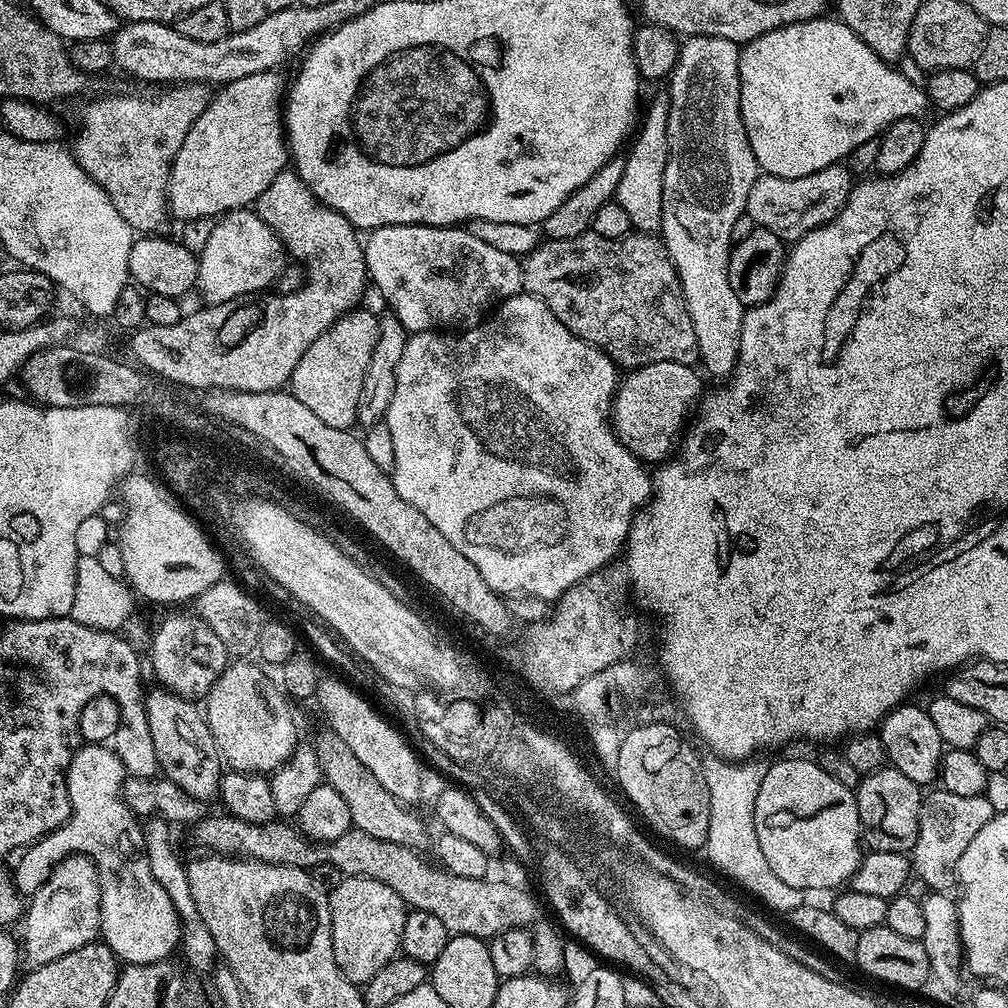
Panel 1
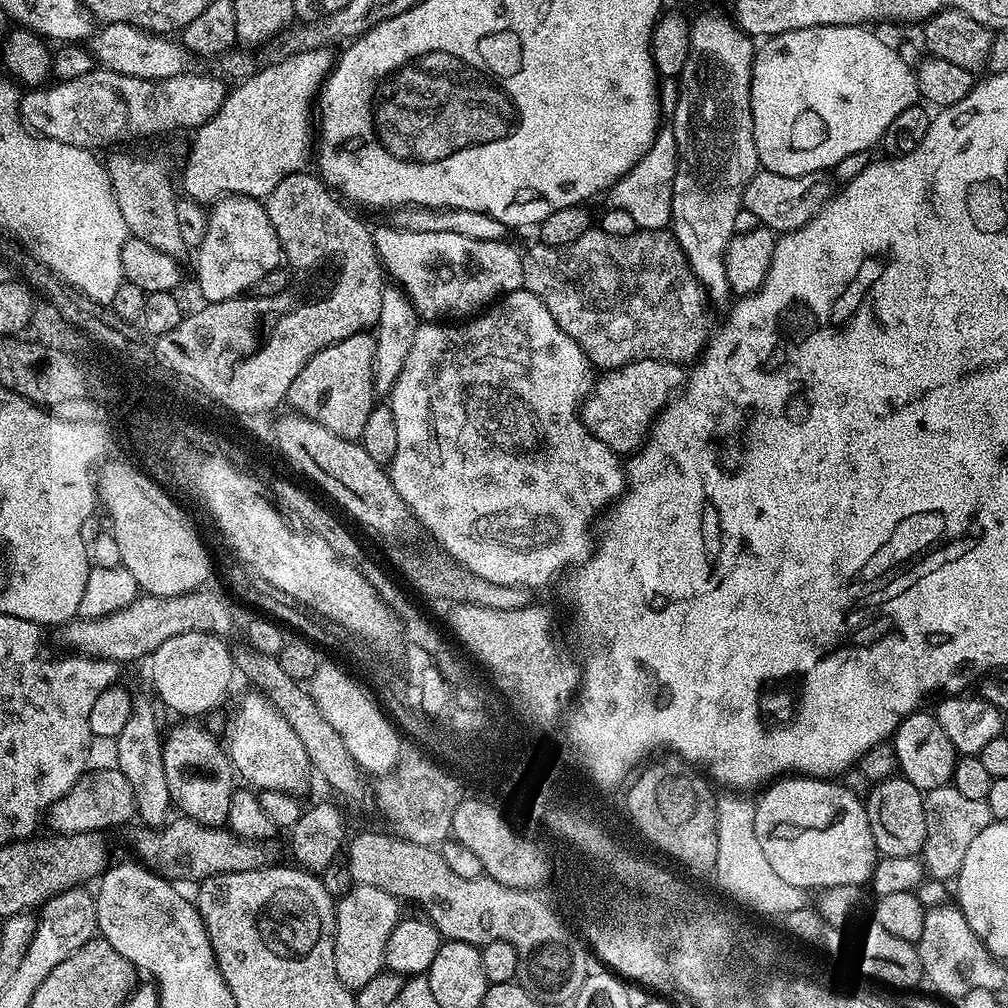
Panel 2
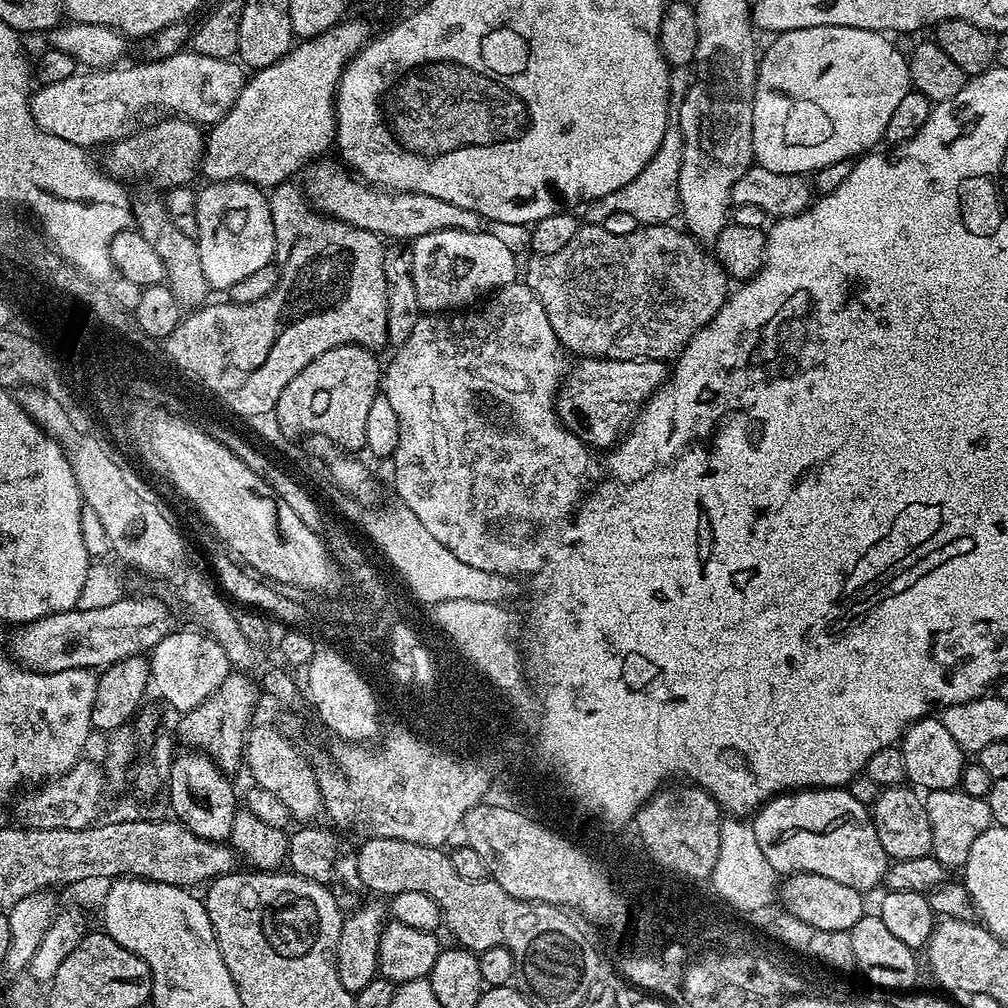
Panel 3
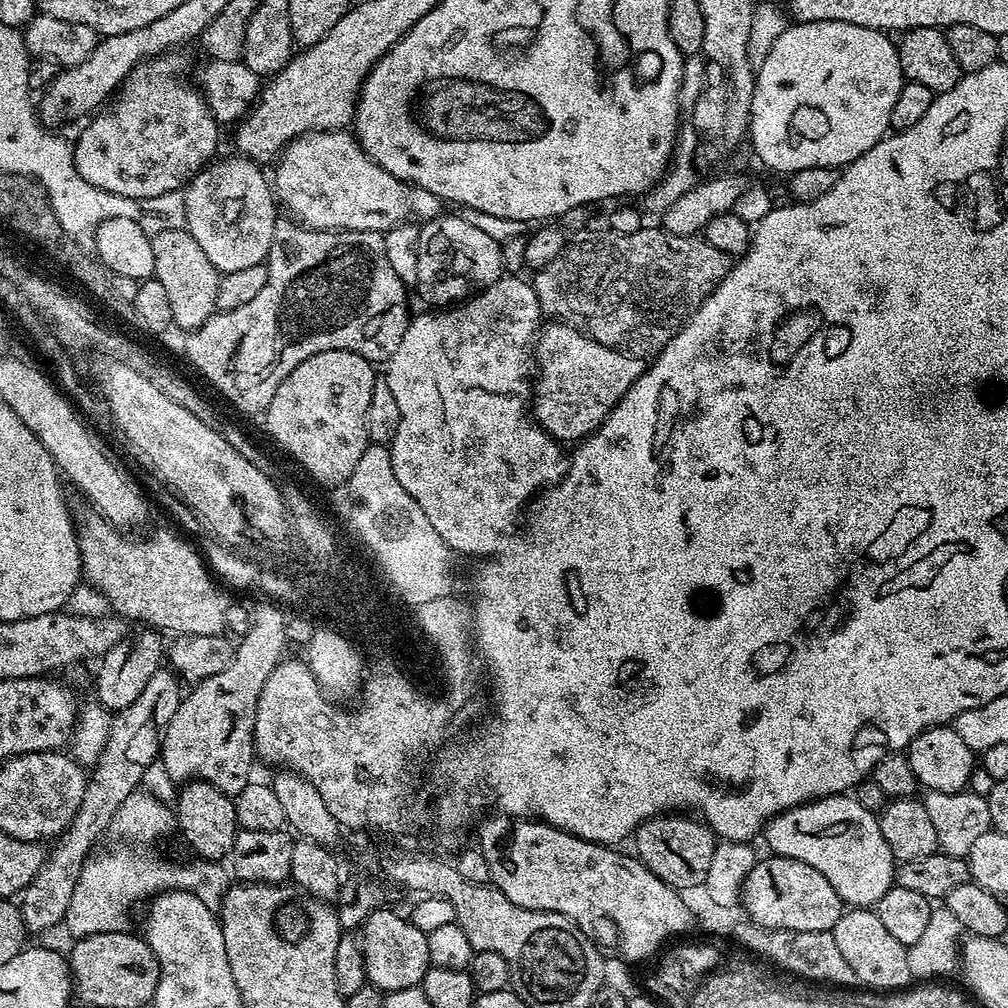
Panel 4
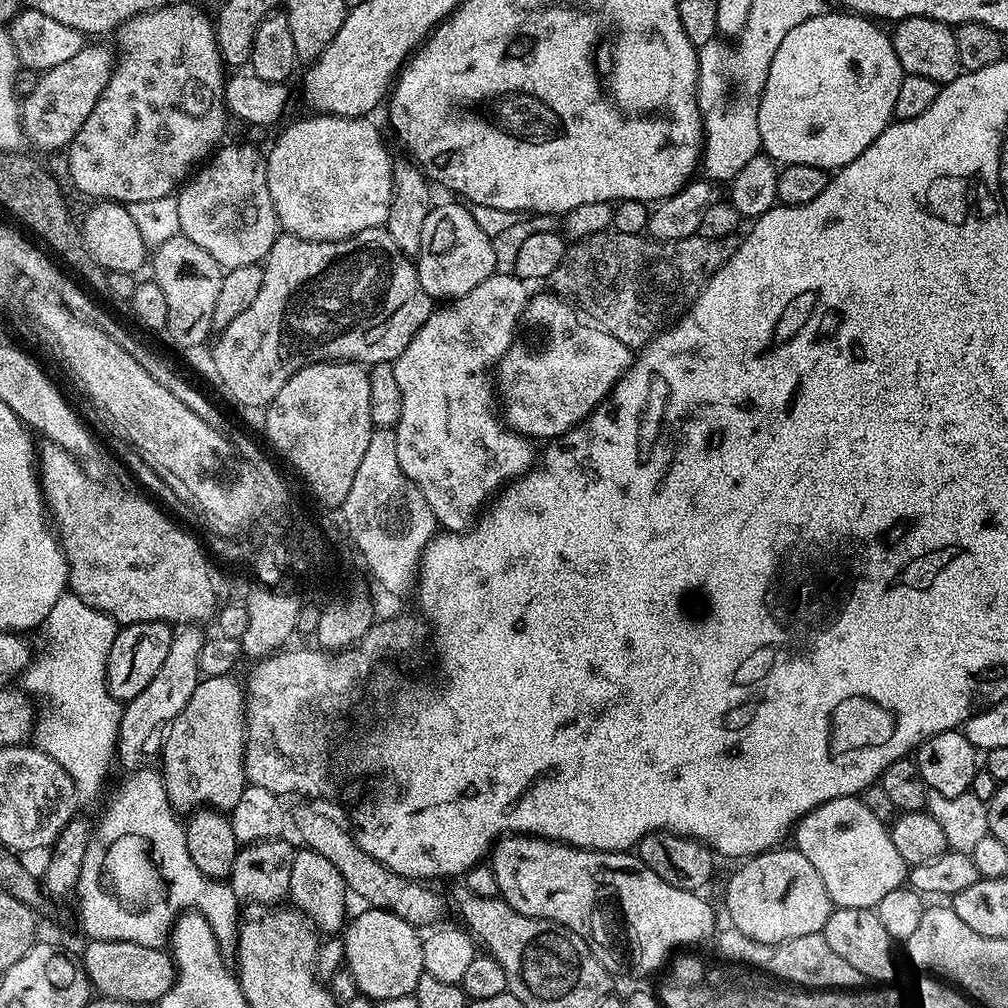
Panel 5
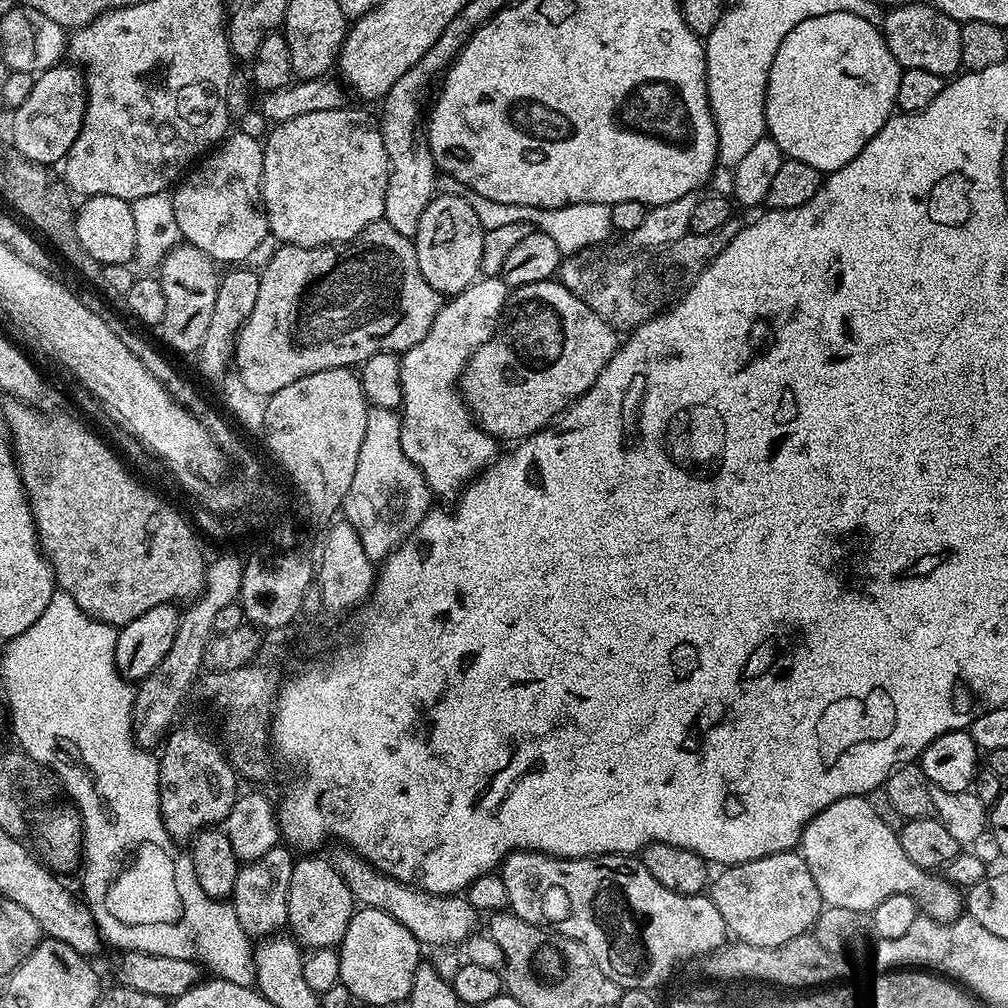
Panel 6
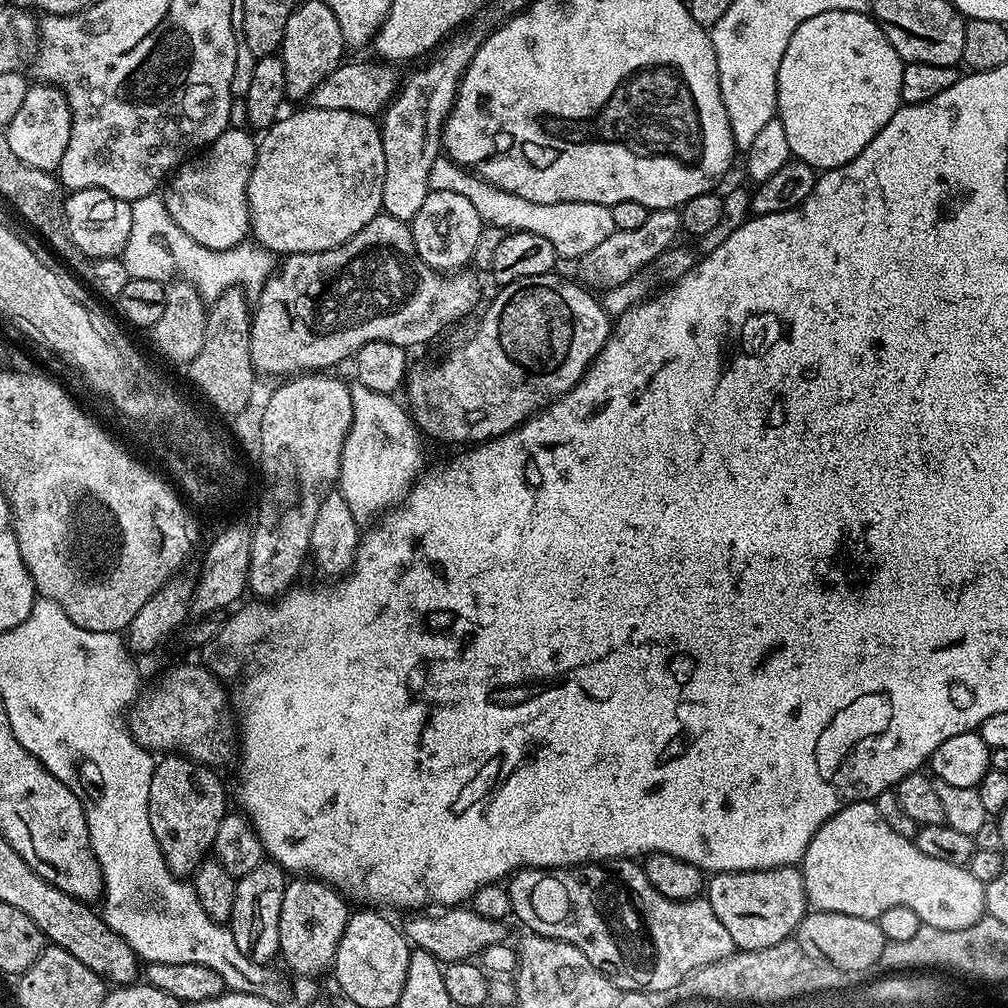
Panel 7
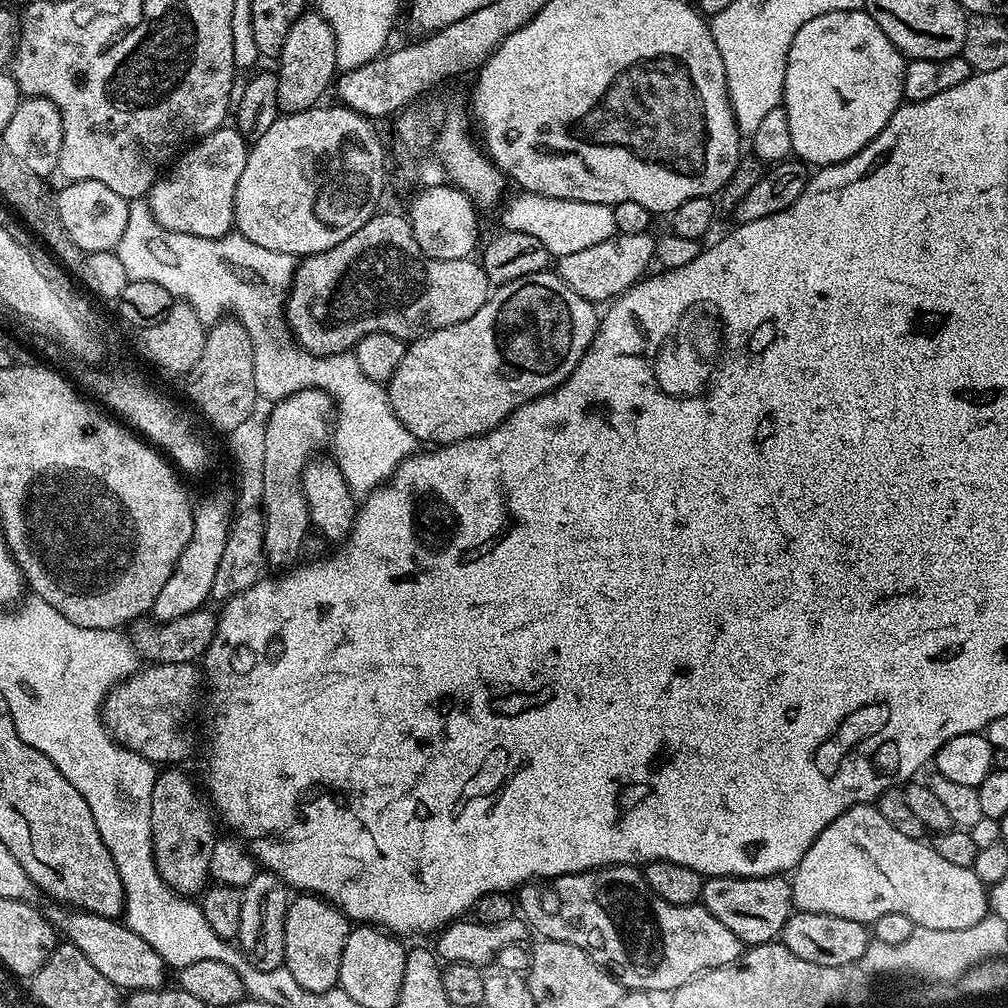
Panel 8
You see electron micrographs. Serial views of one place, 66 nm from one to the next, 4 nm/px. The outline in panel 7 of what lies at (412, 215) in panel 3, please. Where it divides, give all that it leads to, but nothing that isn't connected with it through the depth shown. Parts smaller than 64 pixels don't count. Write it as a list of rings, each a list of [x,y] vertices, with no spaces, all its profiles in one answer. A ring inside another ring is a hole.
[[[304,106],[293,116],[277,119],[259,137],[256,164],[248,183],[250,232],[255,243],[273,254],[325,252],[346,243],[358,230],[381,215],[382,186],[386,178],[386,154],[382,150],[380,124],[371,116],[350,110],[322,110]]]

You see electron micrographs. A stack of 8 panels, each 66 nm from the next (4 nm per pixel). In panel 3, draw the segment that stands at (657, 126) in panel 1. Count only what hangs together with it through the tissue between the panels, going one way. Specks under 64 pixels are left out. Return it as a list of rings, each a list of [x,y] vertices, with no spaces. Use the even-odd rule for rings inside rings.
[[[669,123],[668,130],[662,140],[662,146],[656,151],[654,158],[634,178],[634,182],[626,182],[622,190],[614,190],[614,194],[606,194],[602,198],[581,200],[575,205],[574,215],[584,224],[604,224],[610,214],[630,214],[635,218],[637,225],[667,224],[677,219],[680,212],[680,190],[678,180],[682,166],[682,150],[684,139],[680,133],[679,123]]]

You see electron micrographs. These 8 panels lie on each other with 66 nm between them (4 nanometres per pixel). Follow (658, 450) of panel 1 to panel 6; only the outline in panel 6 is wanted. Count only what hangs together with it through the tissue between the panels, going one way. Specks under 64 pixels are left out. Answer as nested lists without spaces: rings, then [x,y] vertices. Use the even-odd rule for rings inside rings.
[[[553,278],[543,280],[542,282],[530,282],[526,286],[515,289],[514,304],[516,300],[516,309],[507,317],[506,323],[497,331],[492,339],[484,343],[481,348],[469,358],[468,363],[464,365],[463,372],[460,373],[460,382],[458,391],[464,397],[465,404],[468,405],[473,417],[478,421],[481,428],[488,433],[489,436],[495,436],[497,441],[512,440],[511,442],[519,442],[528,436],[533,436],[535,432],[541,432],[543,428],[548,427],[553,420],[562,412],[567,412],[576,399],[582,394],[586,394],[594,386],[594,382],[598,378],[598,374],[602,374],[602,370],[608,365],[609,358],[616,353],[618,347],[617,333],[609,326],[604,319],[598,314],[594,314],[594,310],[590,310],[590,306],[586,306],[586,302],[582,302],[574,294],[570,294],[570,290],[566,290],[566,286],[560,283],[559,279]]]

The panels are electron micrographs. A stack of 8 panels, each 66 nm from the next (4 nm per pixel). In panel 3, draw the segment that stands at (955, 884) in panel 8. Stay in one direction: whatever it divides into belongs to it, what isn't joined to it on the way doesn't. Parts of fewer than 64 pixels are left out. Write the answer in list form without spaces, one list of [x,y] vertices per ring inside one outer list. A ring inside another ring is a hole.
[[[847,787],[806,788],[774,796],[758,809],[751,825],[754,838],[758,838],[758,847],[762,854],[766,854],[766,862],[770,862],[777,874],[822,874],[822,878],[834,878],[834,882],[842,882],[842,886],[867,893],[868,888],[883,881],[888,870],[890,861],[882,850],[882,842],[878,842],[869,805],[856,801]]]

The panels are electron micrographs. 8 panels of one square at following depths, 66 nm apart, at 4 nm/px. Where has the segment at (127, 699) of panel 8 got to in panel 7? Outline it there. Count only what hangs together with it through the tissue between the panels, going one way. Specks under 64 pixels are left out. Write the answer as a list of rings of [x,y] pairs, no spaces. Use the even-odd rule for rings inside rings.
[[[197,663],[170,669],[153,692],[145,691],[127,713],[128,730],[142,747],[153,754],[179,754],[207,766],[228,764],[238,756],[238,732],[236,736],[236,724],[228,709],[228,692],[217,673],[203,663]]]

